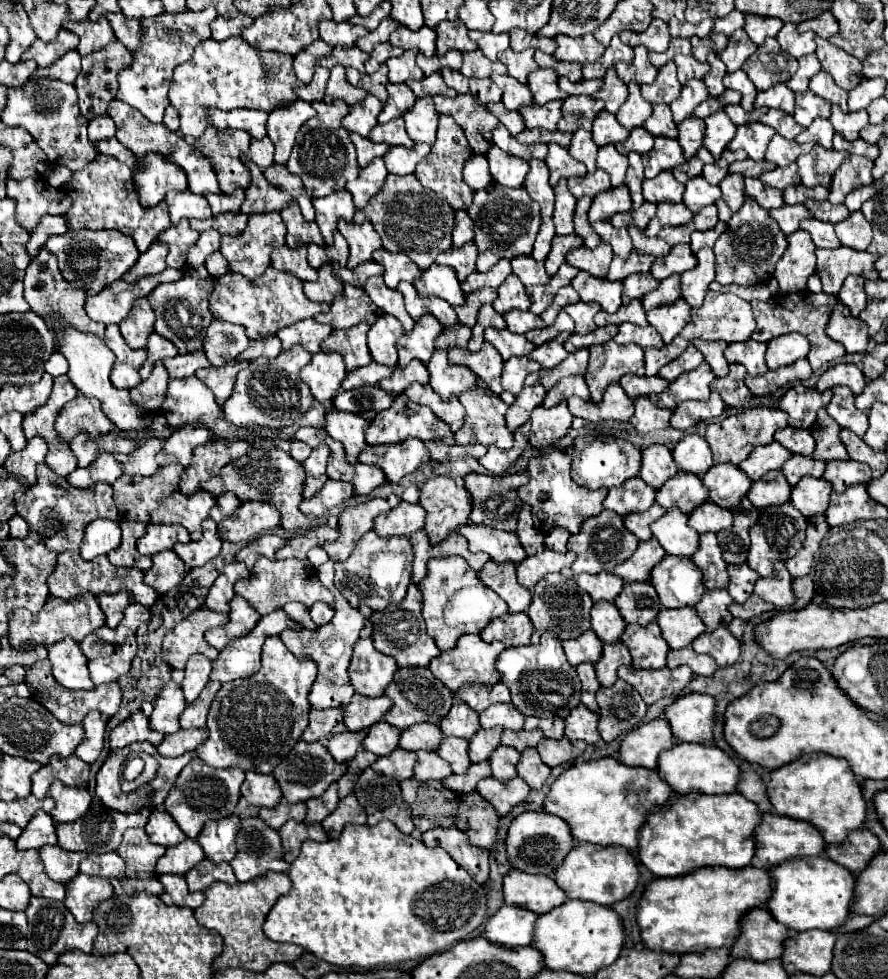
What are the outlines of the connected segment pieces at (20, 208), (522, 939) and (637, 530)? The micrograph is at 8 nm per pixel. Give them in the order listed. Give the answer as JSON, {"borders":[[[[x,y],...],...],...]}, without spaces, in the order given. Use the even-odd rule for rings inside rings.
{"borders":[[[[45,178],[7,180],[7,196],[17,202],[17,222],[31,232],[43,216],[65,214],[71,200],[61,188],[53,188]]],[[[503,906],[487,920],[483,938],[503,946],[529,946],[533,942],[537,918],[539,916],[535,912],[527,912],[527,908]]],[[[657,502],[649,508],[649,510],[645,510],[645,512],[637,512],[637,514],[627,514],[625,518],[623,518],[623,522],[625,522],[625,528],[627,530],[631,530],[639,540],[649,540],[651,538],[651,524],[657,520],[657,518],[661,518],[665,514],[665,508],[661,508]]]]}

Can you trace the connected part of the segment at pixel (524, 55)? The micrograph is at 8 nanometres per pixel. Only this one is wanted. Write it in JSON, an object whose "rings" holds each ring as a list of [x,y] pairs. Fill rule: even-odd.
{"rings":[[[507,50],[503,54],[499,54],[499,60],[507,66],[509,76],[517,78],[521,84],[527,84],[527,78],[531,72],[535,72],[539,66],[533,60],[533,50],[525,50],[525,52],[515,52],[515,50]]]}

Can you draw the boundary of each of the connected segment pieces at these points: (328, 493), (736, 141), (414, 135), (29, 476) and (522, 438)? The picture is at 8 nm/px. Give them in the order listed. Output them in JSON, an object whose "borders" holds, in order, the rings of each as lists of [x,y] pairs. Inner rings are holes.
{"borders":[[[[327,480],[323,490],[319,490],[311,500],[301,502],[301,512],[303,514],[313,514],[313,516],[325,516],[337,506],[345,506],[353,498],[353,484],[351,482],[335,482]]],[[[751,122],[737,126],[735,138],[729,142],[729,150],[745,150],[751,160],[763,160],[767,144],[771,142],[775,130],[771,126],[763,126],[761,122]]],[[[429,96],[417,98],[415,106],[407,112],[407,116],[403,116],[403,120],[407,126],[407,134],[411,136],[413,142],[425,142],[425,144],[435,142],[439,114],[435,112],[433,98]]],[[[31,438],[23,450],[11,452],[7,456],[5,470],[23,484],[33,486],[37,482],[35,468],[39,462],[45,460],[45,454],[47,454],[47,442],[43,438]]],[[[517,432],[515,434],[515,444],[513,444],[511,450],[499,450],[495,446],[489,446],[487,454],[479,460],[479,464],[485,466],[493,476],[503,476],[521,458],[525,444],[527,444],[527,436]]]]}

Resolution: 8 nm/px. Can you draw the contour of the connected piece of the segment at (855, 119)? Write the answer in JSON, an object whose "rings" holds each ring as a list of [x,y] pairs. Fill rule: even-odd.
{"rings":[[[833,106],[831,108],[831,124],[835,128],[837,134],[841,134],[845,140],[853,142],[859,138],[859,130],[863,126],[869,124],[869,118],[867,118],[867,112],[865,110],[859,110],[859,112],[841,112],[839,106]]]}

